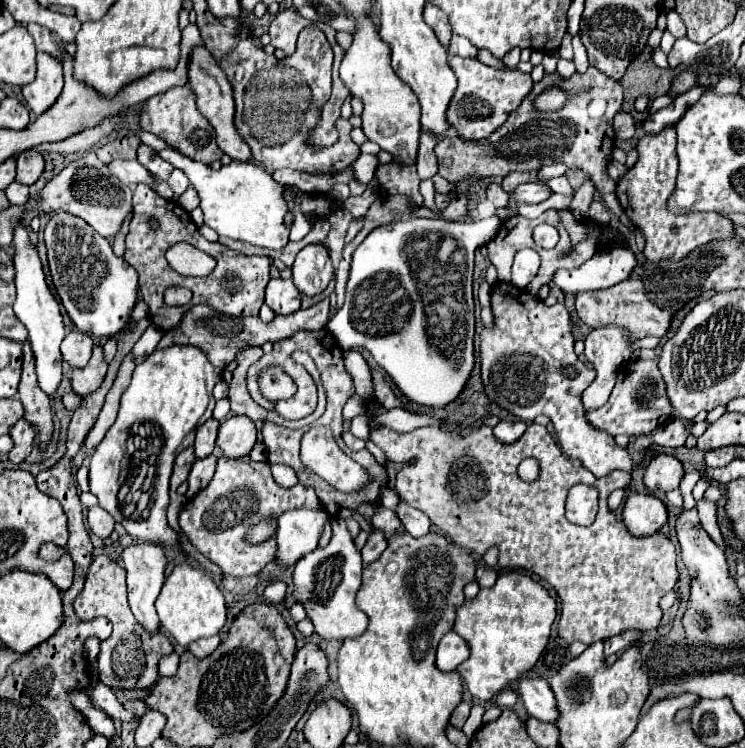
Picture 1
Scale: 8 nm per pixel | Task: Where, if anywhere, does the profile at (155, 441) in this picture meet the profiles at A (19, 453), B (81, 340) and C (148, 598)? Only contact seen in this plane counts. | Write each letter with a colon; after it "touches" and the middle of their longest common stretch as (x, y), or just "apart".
A: apart
B: apart
C: touches (152, 543)

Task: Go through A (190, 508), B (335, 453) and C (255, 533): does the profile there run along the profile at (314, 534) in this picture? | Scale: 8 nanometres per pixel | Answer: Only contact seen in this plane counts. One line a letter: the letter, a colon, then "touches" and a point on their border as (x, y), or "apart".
A: touches (298, 507)
B: apart
C: touches (277, 526)

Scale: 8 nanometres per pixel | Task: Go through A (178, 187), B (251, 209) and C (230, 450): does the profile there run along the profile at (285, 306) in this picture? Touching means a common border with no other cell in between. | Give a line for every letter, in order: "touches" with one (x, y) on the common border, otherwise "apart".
A: apart
B: apart
C: apart

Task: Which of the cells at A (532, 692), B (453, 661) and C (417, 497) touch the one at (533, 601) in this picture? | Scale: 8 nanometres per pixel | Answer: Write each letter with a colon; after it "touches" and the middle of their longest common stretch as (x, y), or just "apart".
A: touches (514, 680)
B: touches (467, 647)
C: touches (515, 570)

